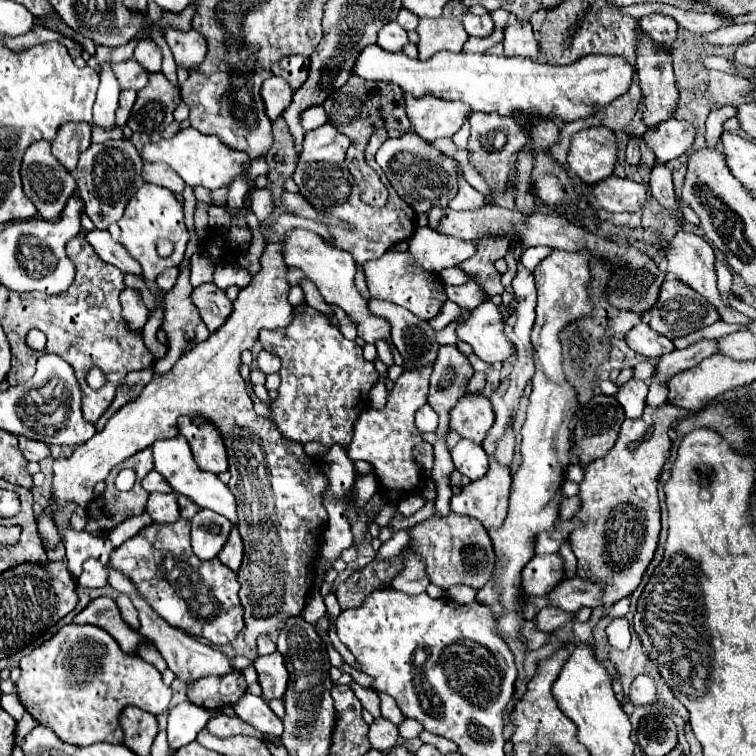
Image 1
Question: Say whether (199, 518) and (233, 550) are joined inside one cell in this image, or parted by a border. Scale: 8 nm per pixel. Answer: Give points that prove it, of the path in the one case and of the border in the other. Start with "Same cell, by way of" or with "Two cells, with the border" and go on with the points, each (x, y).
Two cells, with the border (219, 557), (221, 550), (223, 550), (223, 546), (225, 546), (227, 540), (229, 539), (229, 534), (231, 533), (231, 530), (235, 526)

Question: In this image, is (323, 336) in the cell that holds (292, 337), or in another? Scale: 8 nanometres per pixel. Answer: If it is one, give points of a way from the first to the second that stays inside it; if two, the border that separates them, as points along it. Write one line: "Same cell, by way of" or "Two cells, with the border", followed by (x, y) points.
Same cell, by way of (308, 334)

